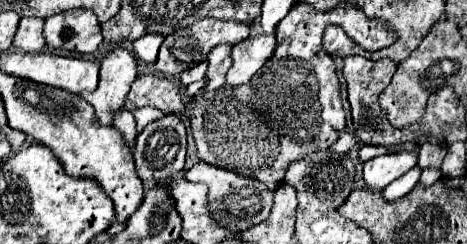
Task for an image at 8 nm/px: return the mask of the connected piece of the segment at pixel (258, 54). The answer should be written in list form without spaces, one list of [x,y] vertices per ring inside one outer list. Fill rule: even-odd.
[[[251,36],[231,48],[233,66],[225,76],[225,86],[241,86],[273,56],[275,36]]]

